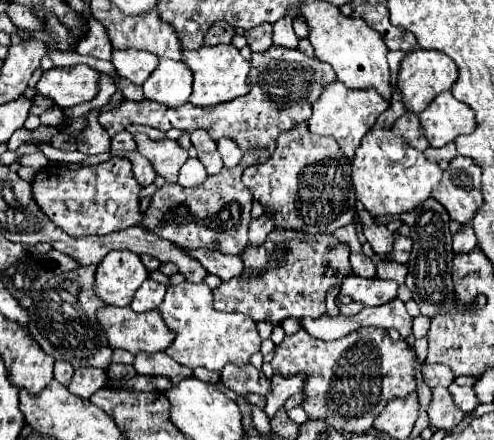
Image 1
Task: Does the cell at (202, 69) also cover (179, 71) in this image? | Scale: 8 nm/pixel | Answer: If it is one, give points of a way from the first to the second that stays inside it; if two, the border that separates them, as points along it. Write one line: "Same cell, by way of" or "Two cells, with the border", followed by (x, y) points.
Two cells, with the border (182, 61), (185, 62), (185, 64), (187, 64), (189, 68), (191, 68), (194, 76), (192, 92), (191, 97), (189, 98), (189, 102)

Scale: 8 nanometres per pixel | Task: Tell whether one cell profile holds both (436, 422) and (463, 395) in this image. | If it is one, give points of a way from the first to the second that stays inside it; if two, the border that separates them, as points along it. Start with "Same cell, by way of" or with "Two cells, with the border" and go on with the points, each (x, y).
Two cells, with the border (448, 387), (449, 392), (453, 395), (453, 400), (455, 401), (455, 404), (464, 413)

